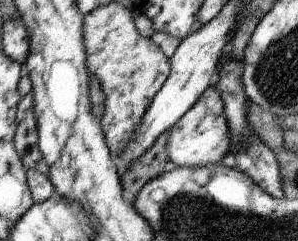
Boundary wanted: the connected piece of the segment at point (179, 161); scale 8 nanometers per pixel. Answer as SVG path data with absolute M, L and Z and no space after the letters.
M209 86L193 107L171 127L166 152L172 166L206 166L221 164L231 151L231 131L226 120L225 105L218 89Z

